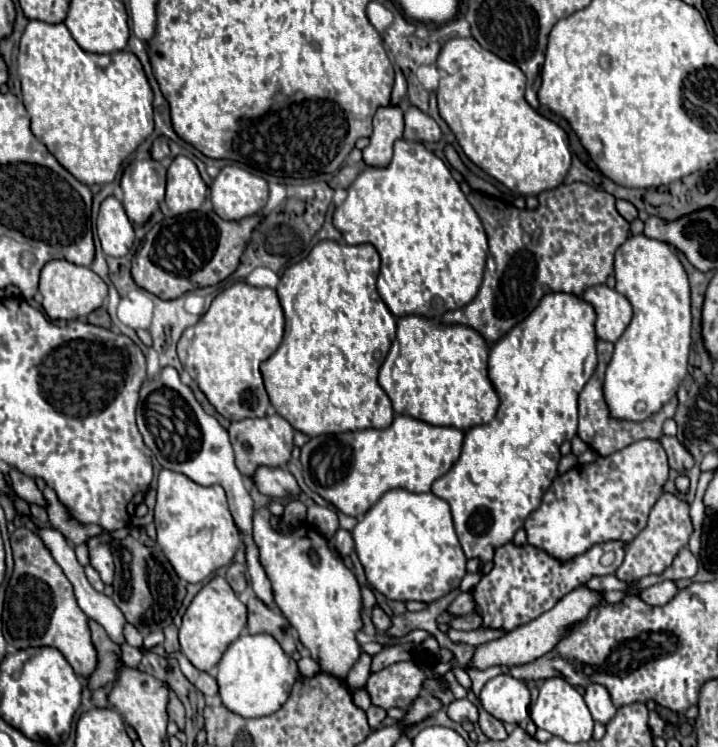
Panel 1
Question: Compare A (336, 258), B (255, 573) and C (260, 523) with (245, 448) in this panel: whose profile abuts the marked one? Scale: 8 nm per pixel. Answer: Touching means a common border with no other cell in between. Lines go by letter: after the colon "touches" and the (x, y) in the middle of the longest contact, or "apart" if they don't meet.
A: touches (284, 418)
B: touches (233, 456)
C: apart

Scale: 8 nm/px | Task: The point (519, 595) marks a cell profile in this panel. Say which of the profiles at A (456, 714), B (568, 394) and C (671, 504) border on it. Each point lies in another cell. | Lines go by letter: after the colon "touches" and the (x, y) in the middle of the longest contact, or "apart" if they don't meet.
A: apart
B: touches (497, 548)
C: touches (623, 559)

